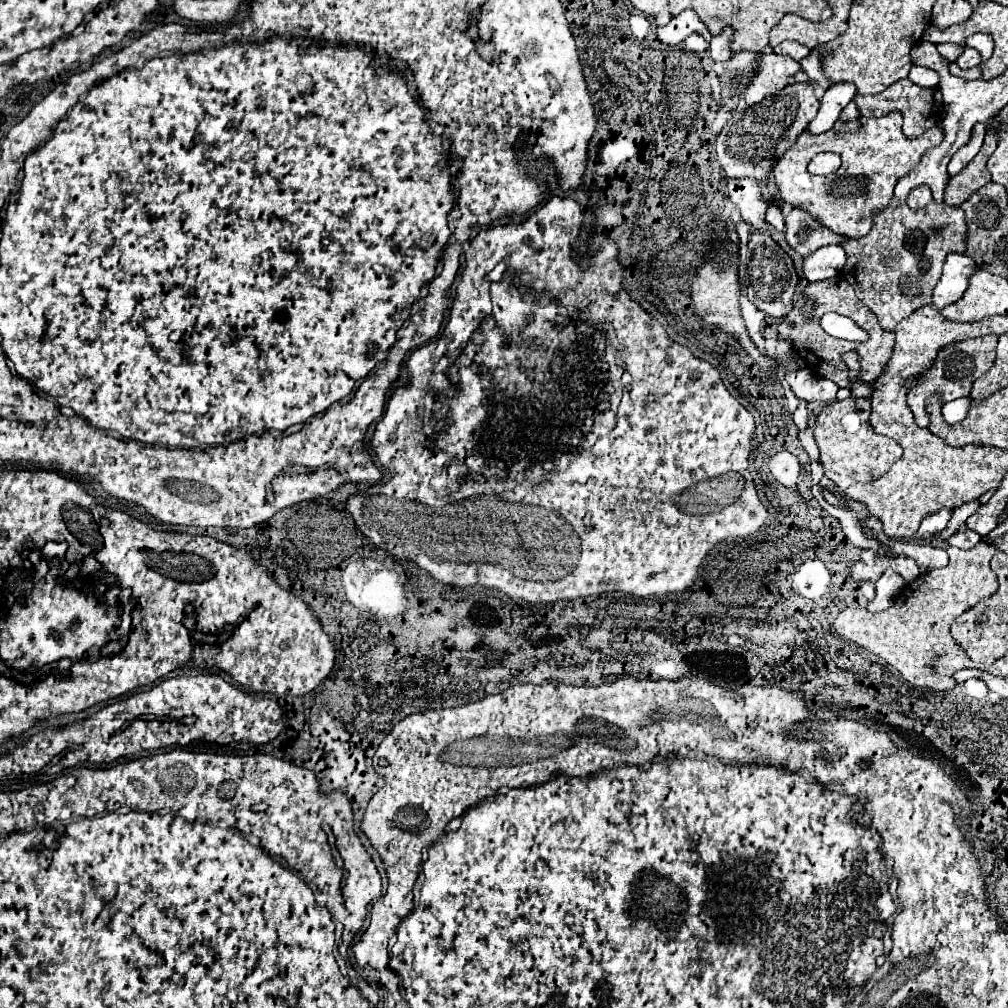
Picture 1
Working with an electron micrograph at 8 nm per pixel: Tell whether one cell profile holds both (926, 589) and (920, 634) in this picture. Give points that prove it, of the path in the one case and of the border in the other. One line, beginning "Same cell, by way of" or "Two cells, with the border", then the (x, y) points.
Same cell, by way of (930, 612)

